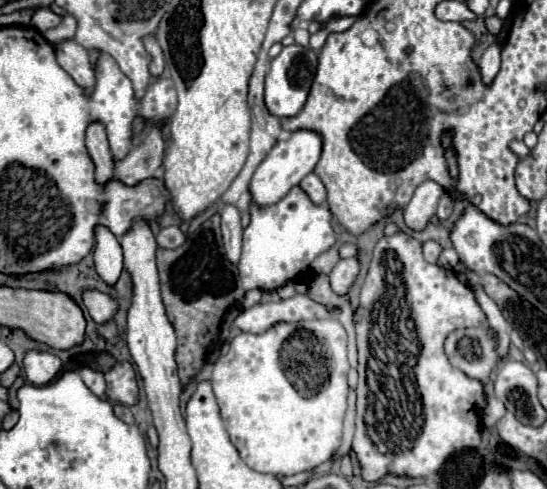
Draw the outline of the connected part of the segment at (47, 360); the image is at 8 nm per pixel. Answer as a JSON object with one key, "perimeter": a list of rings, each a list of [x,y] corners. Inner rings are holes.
{"perimeter":[[[29,350],[23,356],[23,368],[25,368],[25,376],[31,384],[43,386],[45,382],[51,382],[61,372],[63,364],[51,352]]]}

